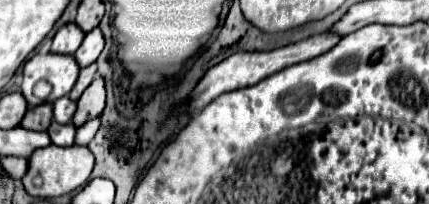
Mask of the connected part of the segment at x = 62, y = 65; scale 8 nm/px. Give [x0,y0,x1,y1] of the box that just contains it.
[21,54,79,106]

